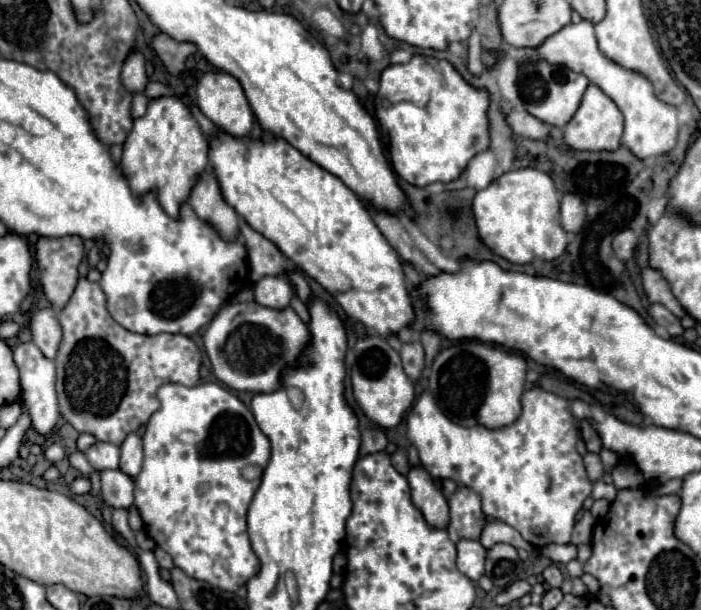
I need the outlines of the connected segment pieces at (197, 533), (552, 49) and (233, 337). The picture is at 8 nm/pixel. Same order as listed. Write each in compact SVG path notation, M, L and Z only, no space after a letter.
M215 382L191 388L165 384L157 390L157 398L161 406L153 412L143 436L145 456L143 470L135 478L135 506L145 522L145 530L157 546L171 554L175 566L191 578L227 592L237 592L261 568L249 544L245 516L269 462L269 438L257 428L253 412L235 394Z
M581 20L579 24L567 24L565 28L561 28L561 32L555 32L553 36L549 36L549 40L545 40L543 44L535 48L517 48L515 60L517 60L517 66L521 66L525 60L545 60L549 64L561 64L561 66L571 68L573 72L585 74L589 82L599 86L621 110L625 118L621 144L629 148L639 160L661 156L675 148L677 130L679 130L677 108L657 100L653 94L653 86L647 78L639 76L637 72L625 70L619 64L605 58L597 46L593 24L589 20Z
M241 302L241 304L229 304L223 310L219 310L219 314L207 326L203 342L207 356L213 364L215 376L221 382L225 382L229 388L251 394L275 392L277 388L281 388L281 372L289 368L289 364L297 364L297 356L301 356L305 344L309 344L309 326L297 316L297 312L291 306L273 310L257 302Z

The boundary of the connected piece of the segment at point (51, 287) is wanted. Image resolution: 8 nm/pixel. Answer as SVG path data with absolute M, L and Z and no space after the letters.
M79 236L39 238L35 260L47 300L55 310L65 308L77 286L77 268L83 260L83 240Z

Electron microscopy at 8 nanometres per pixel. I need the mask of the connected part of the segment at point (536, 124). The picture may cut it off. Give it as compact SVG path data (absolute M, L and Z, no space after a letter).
M517 110L517 112L511 112L507 114L507 124L511 126L511 130L523 138L533 138L533 140L539 140L539 138L545 138L551 130L549 124L537 120L533 114L529 114L527 110Z

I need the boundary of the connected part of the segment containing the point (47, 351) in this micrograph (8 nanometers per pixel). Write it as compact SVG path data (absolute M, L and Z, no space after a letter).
M41 308L35 310L29 318L29 330L33 336L33 342L39 346L39 350L47 358L55 358L63 332L57 320L57 312L53 308Z

